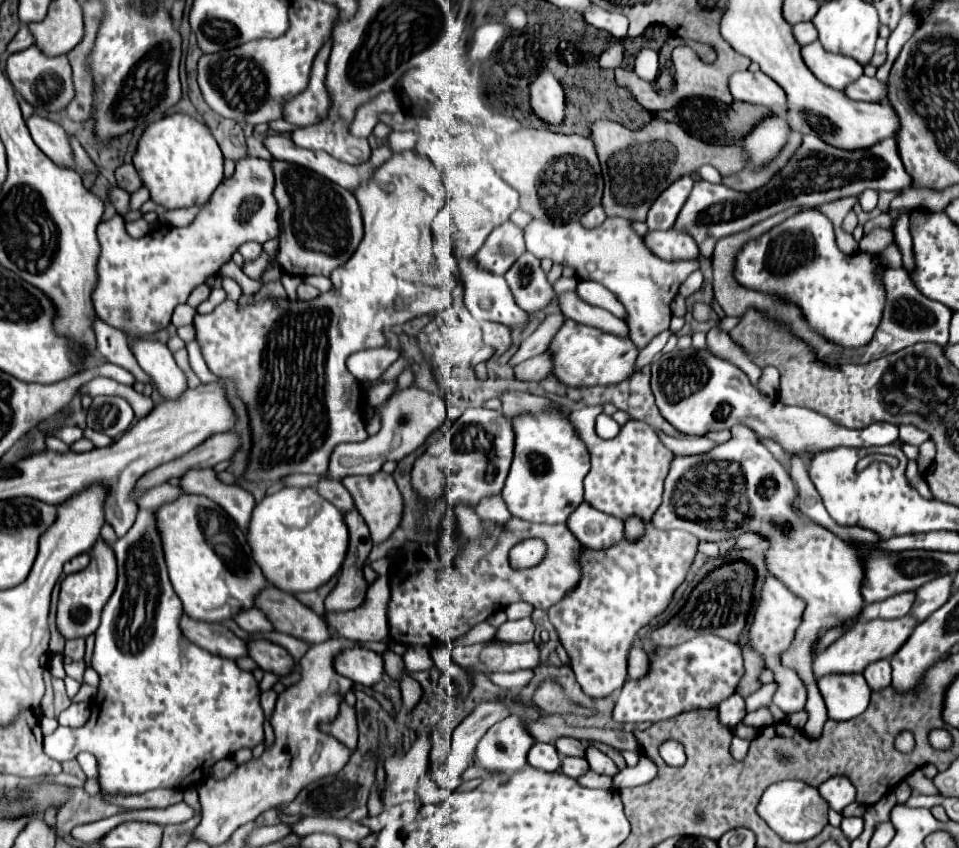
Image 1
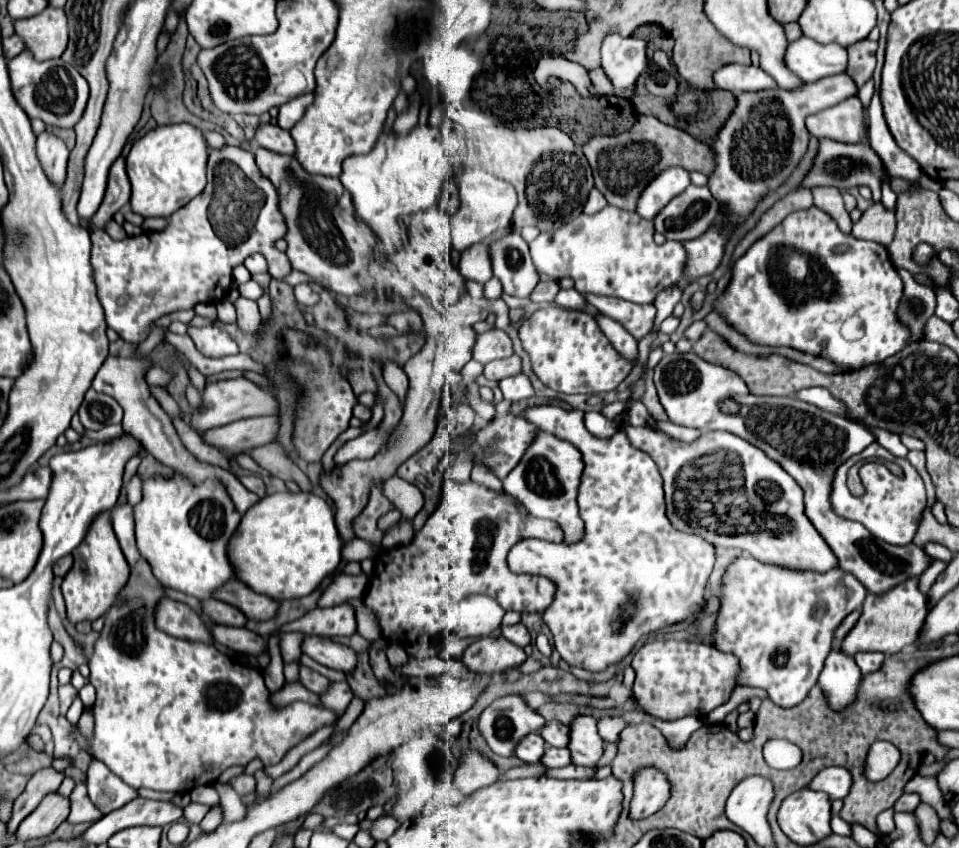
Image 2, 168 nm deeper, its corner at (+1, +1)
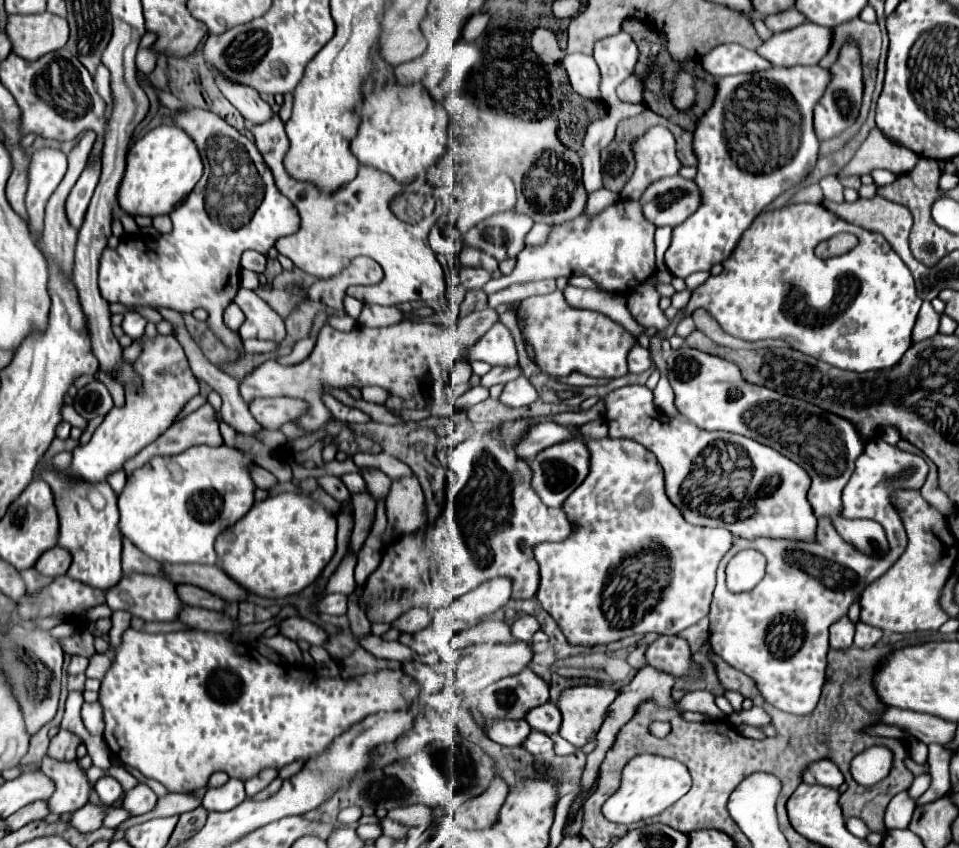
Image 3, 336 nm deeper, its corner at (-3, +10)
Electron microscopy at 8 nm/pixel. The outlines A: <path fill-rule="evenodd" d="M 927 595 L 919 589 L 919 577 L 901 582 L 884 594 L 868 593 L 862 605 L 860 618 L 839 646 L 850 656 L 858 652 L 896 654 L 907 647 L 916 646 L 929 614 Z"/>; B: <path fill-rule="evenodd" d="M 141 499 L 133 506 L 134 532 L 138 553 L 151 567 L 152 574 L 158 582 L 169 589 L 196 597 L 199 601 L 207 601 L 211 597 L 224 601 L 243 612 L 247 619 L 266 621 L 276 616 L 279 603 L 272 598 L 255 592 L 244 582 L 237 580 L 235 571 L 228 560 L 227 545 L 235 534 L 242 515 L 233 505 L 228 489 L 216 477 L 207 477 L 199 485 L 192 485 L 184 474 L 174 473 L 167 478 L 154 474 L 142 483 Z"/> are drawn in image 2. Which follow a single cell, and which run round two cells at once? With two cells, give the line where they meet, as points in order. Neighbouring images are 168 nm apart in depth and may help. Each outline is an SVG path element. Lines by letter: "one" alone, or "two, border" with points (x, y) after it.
A: one
B: two, border (234, 578), (222, 584), (213, 593), (214, 595)

